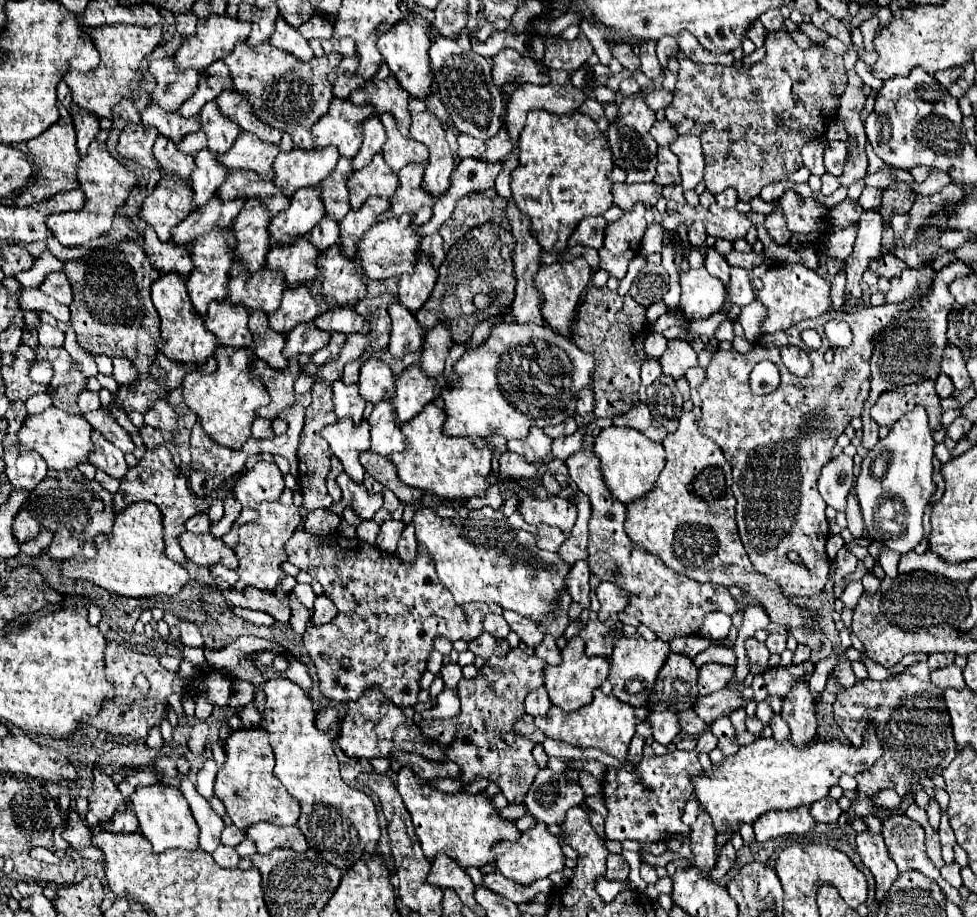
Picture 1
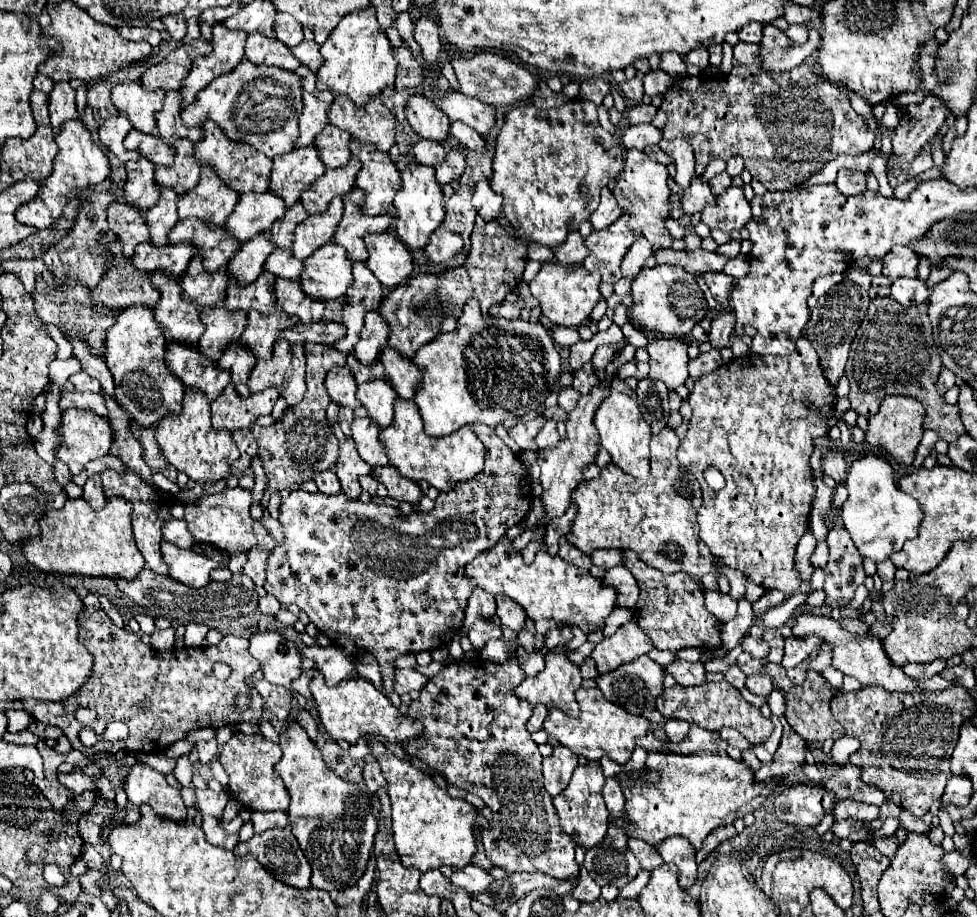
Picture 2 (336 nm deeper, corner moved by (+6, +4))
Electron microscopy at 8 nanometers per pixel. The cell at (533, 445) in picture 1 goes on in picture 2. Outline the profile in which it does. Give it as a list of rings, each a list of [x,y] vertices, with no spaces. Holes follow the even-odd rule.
[[[532,419],[532,421],[526,421],[526,423],[516,423],[512,429],[508,429],[510,437],[518,443],[520,449],[532,449],[532,451],[538,451],[538,445],[536,445],[536,435],[540,431],[540,427],[544,425],[544,419]]]

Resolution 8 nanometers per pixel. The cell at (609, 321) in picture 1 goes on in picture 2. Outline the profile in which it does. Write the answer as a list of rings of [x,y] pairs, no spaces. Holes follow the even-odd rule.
[[[586,363],[582,369],[574,371],[572,377],[574,377],[572,387],[578,389],[582,395],[588,395],[590,389],[592,389],[592,385],[598,383],[598,377],[596,377],[596,373],[592,371],[592,365],[590,365],[590,363]]]

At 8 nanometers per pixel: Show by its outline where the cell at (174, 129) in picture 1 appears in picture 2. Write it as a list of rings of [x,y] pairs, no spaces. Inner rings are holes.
[[[132,129],[126,139],[124,139],[124,147],[126,149],[134,149],[138,151],[142,157],[146,157],[148,161],[152,161],[156,167],[164,165],[170,167],[174,161],[174,149],[164,145],[164,141],[160,141],[160,137],[156,135],[144,135],[144,133],[136,133],[136,129]]]

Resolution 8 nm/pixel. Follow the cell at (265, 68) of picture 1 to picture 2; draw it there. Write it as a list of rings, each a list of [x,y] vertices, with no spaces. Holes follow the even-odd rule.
[[[244,59],[234,71],[216,77],[216,81],[212,81],[210,85],[206,85],[200,91],[200,97],[196,97],[196,105],[192,105],[192,109],[182,111],[182,123],[184,123],[184,127],[196,127],[196,125],[204,125],[206,119],[214,121],[230,141],[250,145],[256,151],[264,153],[266,157],[274,159],[278,155],[292,151],[292,143],[298,139],[298,117],[300,115],[302,115],[300,77],[294,75],[292,71],[264,67],[264,65],[252,65],[248,59]]]

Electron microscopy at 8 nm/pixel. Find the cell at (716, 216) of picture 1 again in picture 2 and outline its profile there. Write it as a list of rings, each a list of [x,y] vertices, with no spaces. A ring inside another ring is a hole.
[[[732,185],[726,193],[722,193],[716,201],[716,205],[708,205],[702,211],[702,221],[710,229],[722,229],[726,233],[742,229],[752,217],[750,203],[744,197],[742,189]]]

